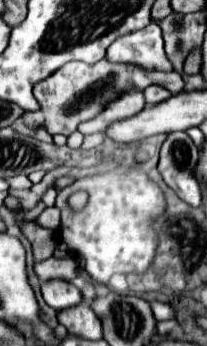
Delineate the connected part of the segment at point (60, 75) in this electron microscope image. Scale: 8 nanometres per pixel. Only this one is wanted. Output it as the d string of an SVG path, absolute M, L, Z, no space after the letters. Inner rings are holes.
M104 58L94 66L88 66L84 62L68 62L68 64L64 64L64 68L58 68L52 76L48 76L40 84L36 84L34 96L40 100L42 110L34 112L34 114L26 112L24 120L32 128L44 126L50 134L70 136L78 128L80 122L94 118L98 112L102 112L102 108L106 108L108 102L116 100L122 92L132 90L132 88L144 90L150 84L160 84L166 90L170 90L172 94L180 94L184 90L184 80L174 70L172 72L144 72L132 64L128 64L128 66L112 64Z

